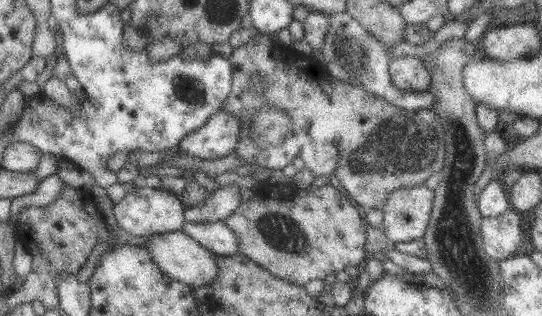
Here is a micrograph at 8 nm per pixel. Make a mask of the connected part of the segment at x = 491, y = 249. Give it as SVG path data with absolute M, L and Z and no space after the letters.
M514 209L494 217L482 217L479 228L483 250L497 262L512 257L522 243L520 213Z

